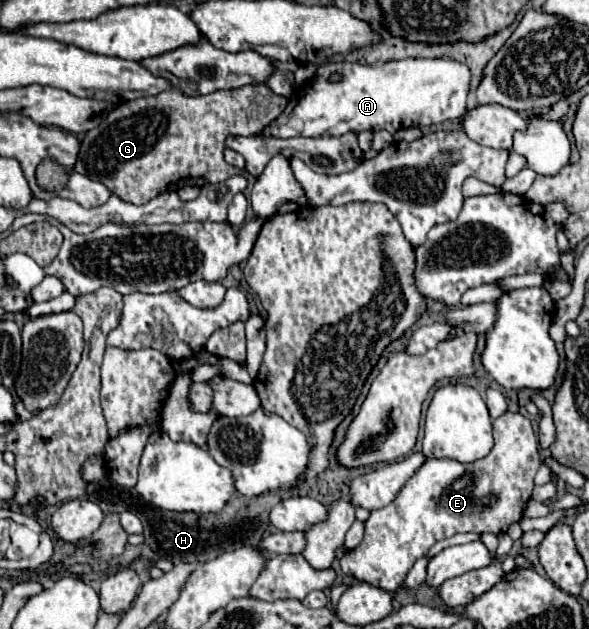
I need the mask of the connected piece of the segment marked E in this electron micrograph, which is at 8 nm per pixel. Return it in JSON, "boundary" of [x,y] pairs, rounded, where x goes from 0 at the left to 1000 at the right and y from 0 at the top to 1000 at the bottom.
{"boundary":[[[869,653],[852,657],[835,669],[835,688],[839,688],[839,711],[829,720],[829,727],[818,727],[815,733],[784,739],[781,733],[767,733],[761,727],[727,730],[659,806],[628,816],[615,863],[604,873],[587,876],[584,886],[577,889],[581,908],[608,924],[621,924],[645,936],[669,940],[686,927],[686,917],[693,914],[703,892],[723,882],[740,860],[795,844],[805,844],[812,851],[818,847],[852,851],[869,831],[883,828],[890,800],[900,793],[907,777],[907,755],[920,739],[920,730],[913,723],[913,698],[903,685],[900,666]]]}

